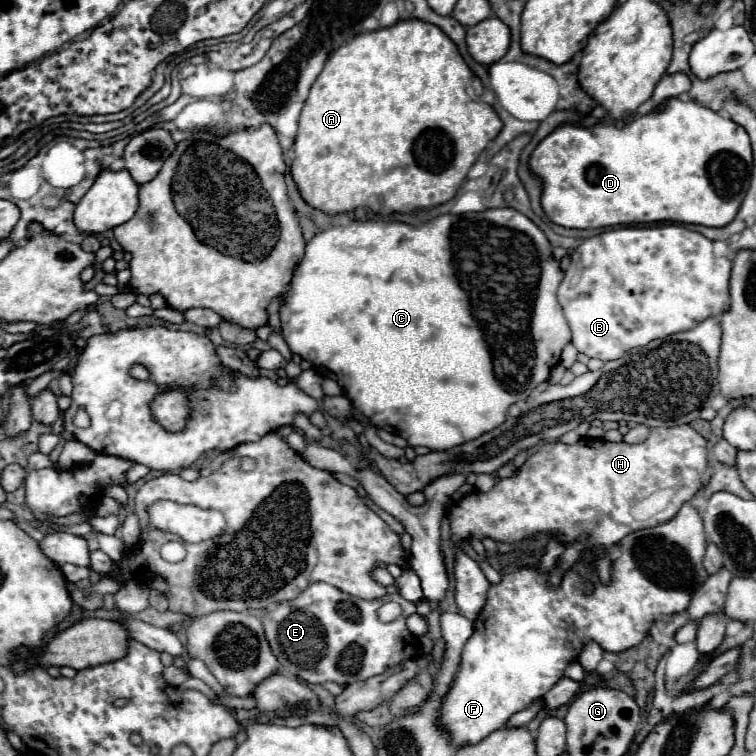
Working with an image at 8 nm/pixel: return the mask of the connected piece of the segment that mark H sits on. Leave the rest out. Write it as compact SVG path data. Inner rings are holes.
M674 426L674 428L652 428L650 436L640 444L626 442L606 442L594 438L582 438L576 444L544 444L538 448L524 466L510 478L502 478L488 492L472 492L458 500L450 510L448 518L452 524L452 536L456 544L470 538L494 538L502 542L516 542L536 532L556 532L560 538L570 544L580 534L588 534L588 546L594 550L596 558L602 554L600 548L610 548L628 536L634 528L632 510L646 498L654 494L664 494L668 500L684 488L684 502L694 498L694 494L702 488L708 468L708 442L690 426Z

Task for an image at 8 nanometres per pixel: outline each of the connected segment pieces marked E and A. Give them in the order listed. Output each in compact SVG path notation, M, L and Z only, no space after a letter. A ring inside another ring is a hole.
M326 582L310 584L296 602L312 602L304 608L296 608L292 602L282 602L262 618L266 640L286 674L292 674L308 684L338 682L348 686L358 680L382 674L388 666L414 658L418 640L406 628L406 618L416 612L416 604L410 604L400 594L386 594L378 600L354 598ZM384 602L398 602L402 616L390 624L378 620L378 608Z
M408 18L408 20L396 22L388 28L374 30L374 32L362 32L362 34L354 36L342 48L332 52L324 70L312 84L310 96L306 98L302 114L300 114L298 136L296 136L296 144L294 144L296 158L292 162L292 178L294 178L302 198L310 206L314 206L326 214L352 212L360 206L372 208L378 214L392 214L392 212L412 212L416 208L432 208L432 206L448 202L450 198L456 196L458 188L464 184L466 174L468 174L470 166L478 160L480 152L502 130L502 120L498 118L498 114L494 112L494 108L490 104L482 102L482 92L484 92L484 86L482 86L480 78L464 62L456 44L438 26L434 26L430 22L424 22L418 18Z

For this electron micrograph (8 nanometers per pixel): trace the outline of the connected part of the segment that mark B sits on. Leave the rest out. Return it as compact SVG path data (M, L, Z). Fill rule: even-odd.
M678 224L614 228L586 238L576 248L576 254L572 252L570 266L564 272L564 280L558 288L560 306L572 330L572 344L578 352L606 362L616 360L628 350L644 346L650 340L690 330L710 316L720 316L730 304L730 268L732 262L728 258L714 258L712 240Z

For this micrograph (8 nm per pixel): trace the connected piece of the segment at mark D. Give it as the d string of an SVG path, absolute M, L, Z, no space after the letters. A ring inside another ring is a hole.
M666 100L658 112L648 112L616 128L594 124L592 128L562 124L552 130L530 154L530 172L542 182L540 204L546 216L566 228L606 228L650 222L680 222L702 226L726 226L734 220L750 186L752 148L746 130L694 100Z

